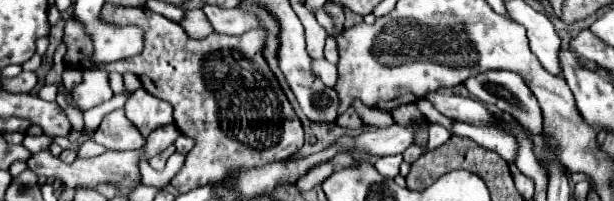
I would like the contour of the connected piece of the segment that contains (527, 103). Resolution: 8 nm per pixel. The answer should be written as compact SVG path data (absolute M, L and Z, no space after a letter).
M483 71L483 73L469 77L463 85L481 103L495 103L501 111L515 117L521 125L525 125L525 129L529 129L529 133L533 133L533 135L541 133L541 109L537 105L537 99L533 97L533 93L529 93L529 87L523 83L523 79L517 73L513 73L513 71Z

